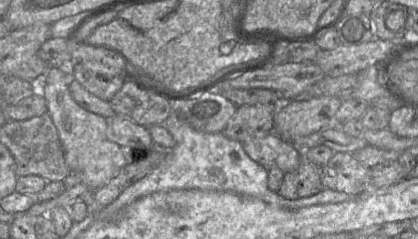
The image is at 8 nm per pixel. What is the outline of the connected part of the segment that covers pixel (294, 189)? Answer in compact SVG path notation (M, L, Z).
M301 154L301 161L298 168L284 175L283 183L277 193L289 200L310 197L317 194L323 189L321 168L311 163Z

